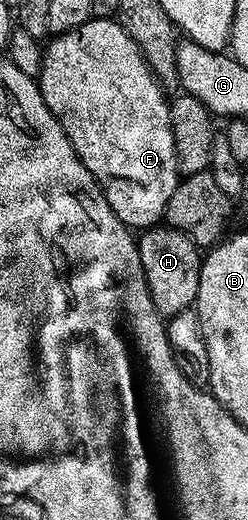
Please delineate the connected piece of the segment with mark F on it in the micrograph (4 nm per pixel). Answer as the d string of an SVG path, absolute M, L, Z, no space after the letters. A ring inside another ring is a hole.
M93 17L85 25L56 34L54 38L43 47L43 60L37 76L45 105L53 117L57 117L77 157L99 182L103 196L120 221L128 229L154 228L158 224L155 222L166 216L169 197L173 197L181 176L172 143L171 109L159 84L151 77L142 51L114 18Z

